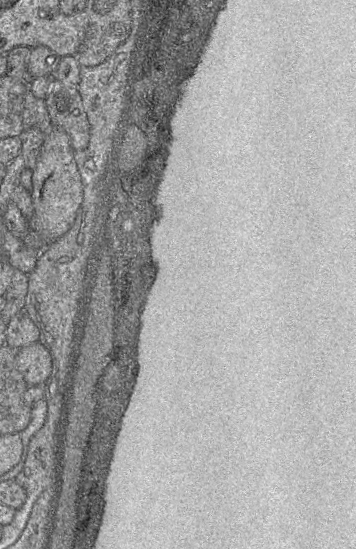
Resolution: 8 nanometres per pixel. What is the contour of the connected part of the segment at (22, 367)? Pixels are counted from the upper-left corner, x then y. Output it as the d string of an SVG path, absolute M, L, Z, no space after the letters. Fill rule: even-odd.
M39 341L16 350L16 368L28 385L43 385L52 372L50 352Z

